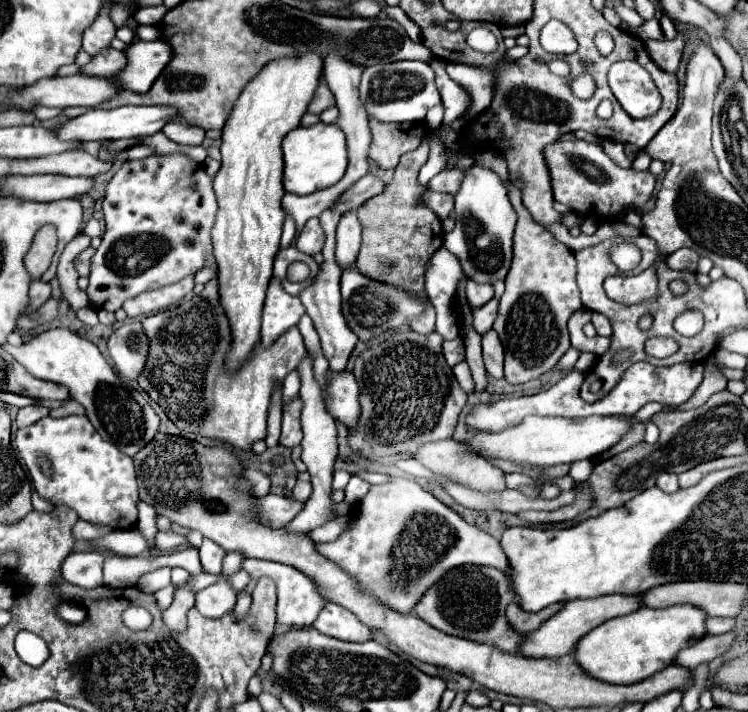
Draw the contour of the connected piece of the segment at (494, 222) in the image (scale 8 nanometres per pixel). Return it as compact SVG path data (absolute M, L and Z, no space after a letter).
M474 164L466 170L460 192L454 196L454 200L456 200L456 208L454 208L456 226L450 234L446 234L448 250L460 250L460 264L464 268L464 274L470 280L478 280L480 284L494 284L498 280L504 280L512 264L512 236L514 236L514 224L516 224L516 212L508 200L504 184L494 172Z

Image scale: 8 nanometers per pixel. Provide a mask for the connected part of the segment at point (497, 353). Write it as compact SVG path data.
M494 330L482 336L482 356L484 356L486 372L492 378L504 378L504 352Z

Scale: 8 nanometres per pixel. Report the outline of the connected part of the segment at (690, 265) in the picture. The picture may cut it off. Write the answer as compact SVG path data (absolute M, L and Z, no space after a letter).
M688 248L676 250L674 254L668 256L668 266L674 270L688 270L688 272L696 272L698 270L698 260L700 256Z

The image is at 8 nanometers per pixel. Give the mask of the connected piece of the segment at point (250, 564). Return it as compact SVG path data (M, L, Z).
M246 558L242 568L252 576L252 582L248 584L246 590L252 590L260 576L268 576L268 578L272 578L276 582L276 588L278 588L278 610L276 610L276 614L278 614L278 620L282 624L288 624L288 626L310 626L316 620L320 608L324 604L328 604L328 600L324 596L320 596L320 590L316 588L316 582L310 576L302 574L300 570L296 570L292 566L282 566L282 564L270 562L270 560Z

